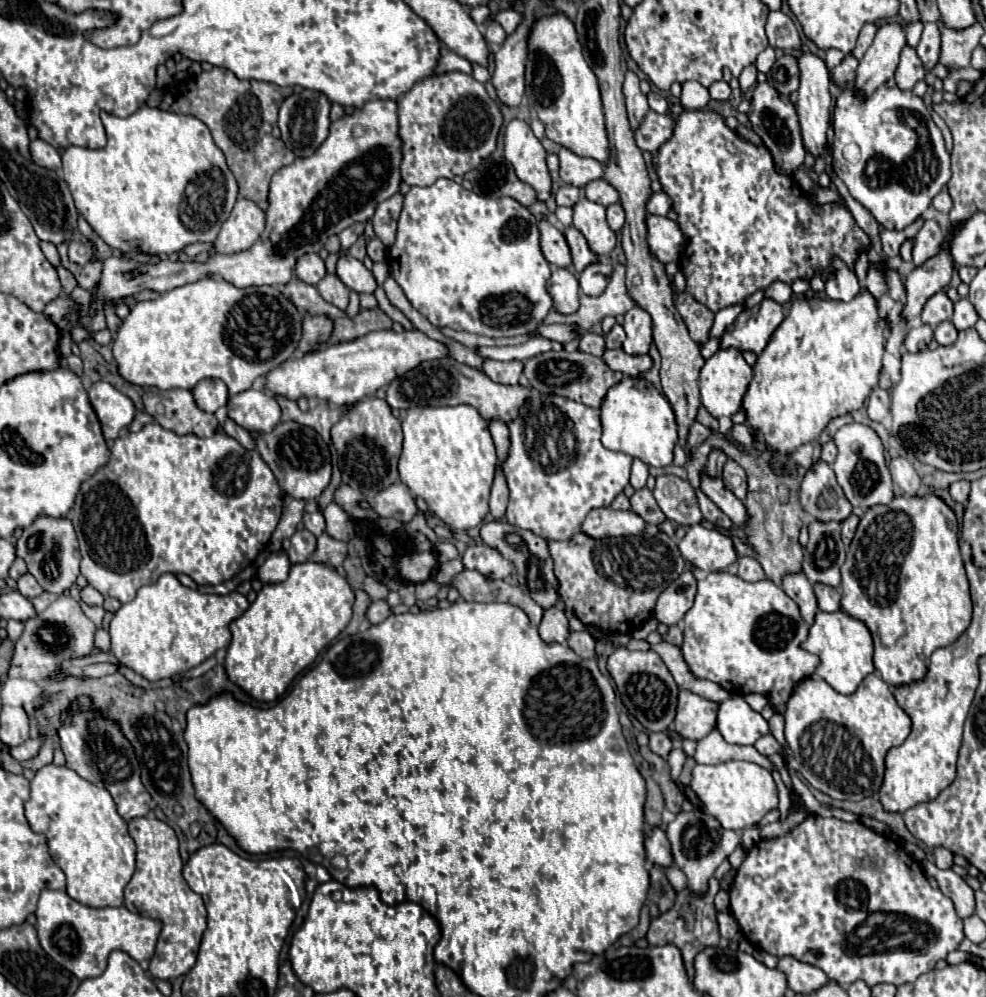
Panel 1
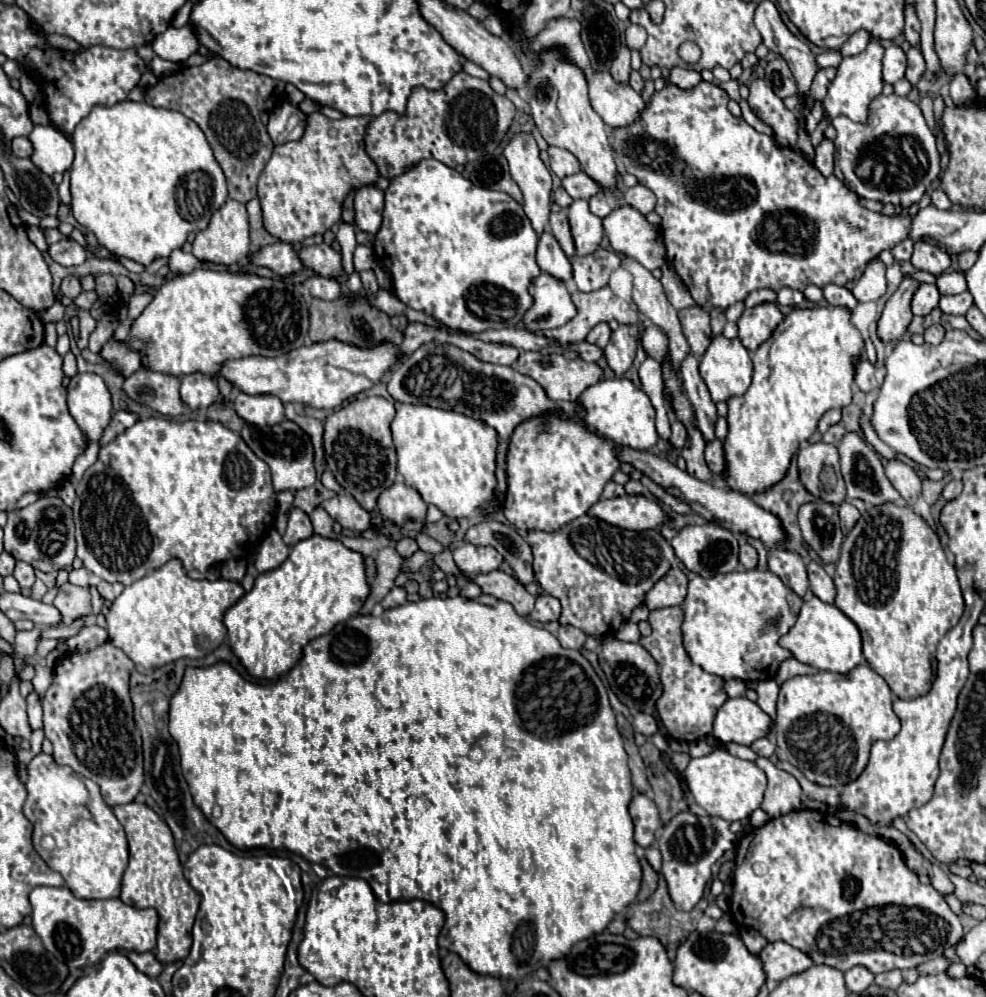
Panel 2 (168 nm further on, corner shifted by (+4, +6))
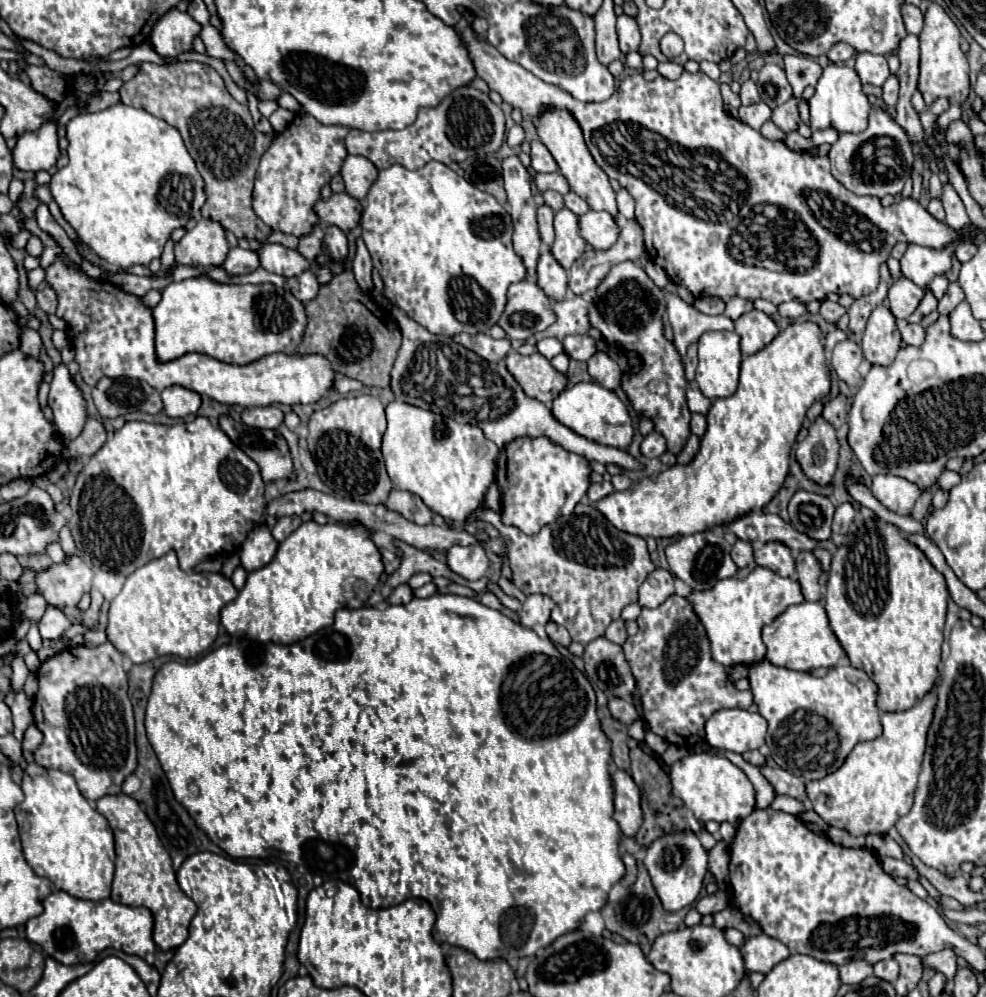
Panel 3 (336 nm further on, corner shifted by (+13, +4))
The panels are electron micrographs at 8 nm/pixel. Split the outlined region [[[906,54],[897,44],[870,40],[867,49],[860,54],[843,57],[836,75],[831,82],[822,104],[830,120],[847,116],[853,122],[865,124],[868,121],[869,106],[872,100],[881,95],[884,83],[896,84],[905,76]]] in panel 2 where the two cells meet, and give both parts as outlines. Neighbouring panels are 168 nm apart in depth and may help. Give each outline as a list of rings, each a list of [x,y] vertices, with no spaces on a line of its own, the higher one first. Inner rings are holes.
[[[870,40],[867,49],[860,54],[843,57],[836,75],[831,82],[822,104],[830,120],[839,116],[847,116],[853,122],[865,124],[868,121],[869,106],[872,100],[881,95],[884,82],[882,78],[883,42]]]
[[[883,42],[883,45],[882,78],[884,83],[893,85],[905,76],[907,58],[902,48],[897,44]]]

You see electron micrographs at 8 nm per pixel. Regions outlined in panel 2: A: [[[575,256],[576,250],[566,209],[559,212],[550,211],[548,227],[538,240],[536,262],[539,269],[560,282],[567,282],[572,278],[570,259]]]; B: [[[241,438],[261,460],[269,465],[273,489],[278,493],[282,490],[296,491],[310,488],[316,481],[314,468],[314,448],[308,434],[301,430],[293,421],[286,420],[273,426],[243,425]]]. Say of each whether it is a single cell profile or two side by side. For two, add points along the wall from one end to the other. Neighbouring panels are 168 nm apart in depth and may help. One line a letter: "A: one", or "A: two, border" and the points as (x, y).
A: two, border (547, 227), (558, 243), (569, 259)
B: one

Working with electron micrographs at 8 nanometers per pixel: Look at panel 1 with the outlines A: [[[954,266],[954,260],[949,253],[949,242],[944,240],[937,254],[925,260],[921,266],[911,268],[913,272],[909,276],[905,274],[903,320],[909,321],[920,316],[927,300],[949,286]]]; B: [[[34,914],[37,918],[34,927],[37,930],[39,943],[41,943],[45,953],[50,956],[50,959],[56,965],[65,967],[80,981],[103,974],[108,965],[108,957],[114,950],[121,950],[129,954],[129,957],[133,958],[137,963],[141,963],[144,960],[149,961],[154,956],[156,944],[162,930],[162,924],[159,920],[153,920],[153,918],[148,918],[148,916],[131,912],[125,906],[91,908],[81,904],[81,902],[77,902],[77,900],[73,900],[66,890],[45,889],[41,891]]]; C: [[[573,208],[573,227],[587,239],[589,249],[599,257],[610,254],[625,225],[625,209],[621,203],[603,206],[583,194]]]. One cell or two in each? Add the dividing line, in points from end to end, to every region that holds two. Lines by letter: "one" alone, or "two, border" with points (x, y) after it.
A: one
B: one
C: two, border (606, 206), (606, 222), (618, 234)

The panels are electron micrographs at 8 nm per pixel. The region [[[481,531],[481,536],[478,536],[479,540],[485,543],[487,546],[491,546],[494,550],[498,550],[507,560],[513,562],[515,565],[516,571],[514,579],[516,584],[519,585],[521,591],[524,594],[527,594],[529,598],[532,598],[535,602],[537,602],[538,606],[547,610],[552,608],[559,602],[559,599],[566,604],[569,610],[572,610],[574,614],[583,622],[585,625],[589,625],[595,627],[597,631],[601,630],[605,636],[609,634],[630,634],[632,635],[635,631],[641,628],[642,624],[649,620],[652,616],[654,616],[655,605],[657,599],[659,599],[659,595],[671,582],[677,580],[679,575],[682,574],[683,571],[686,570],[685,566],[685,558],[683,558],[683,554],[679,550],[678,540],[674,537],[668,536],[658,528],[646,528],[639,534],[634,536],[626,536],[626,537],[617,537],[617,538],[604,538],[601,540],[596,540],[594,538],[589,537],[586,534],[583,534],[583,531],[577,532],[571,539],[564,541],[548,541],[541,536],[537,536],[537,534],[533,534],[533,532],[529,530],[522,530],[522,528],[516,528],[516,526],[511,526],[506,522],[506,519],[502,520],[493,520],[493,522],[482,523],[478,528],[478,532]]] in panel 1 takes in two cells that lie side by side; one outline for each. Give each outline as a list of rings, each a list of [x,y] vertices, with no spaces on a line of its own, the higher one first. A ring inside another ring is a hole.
[[[505,518],[487,522],[487,524],[482,523],[478,528],[479,531],[481,531],[479,540],[494,550],[498,550],[507,560],[513,562],[516,568],[514,579],[517,578],[515,582],[524,594],[527,594],[544,610],[552,608],[559,602],[558,580],[554,574],[554,560],[549,553],[548,540],[529,530],[509,525]]]
[[[646,528],[634,536],[604,538],[596,540],[577,532],[571,539],[548,541],[549,553],[554,560],[554,574],[557,576],[560,600],[585,625],[609,634],[630,634],[641,628],[642,624],[654,616],[659,595],[671,582],[677,580],[686,570],[685,558],[679,550],[678,540],[668,536],[658,528]]]

